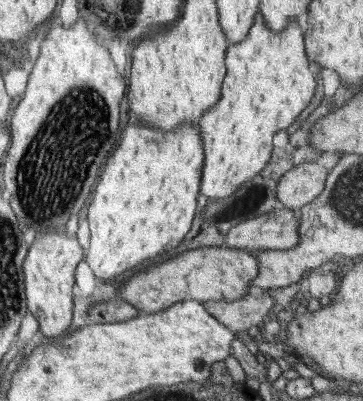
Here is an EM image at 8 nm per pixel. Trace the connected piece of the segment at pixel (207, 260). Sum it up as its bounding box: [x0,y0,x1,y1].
[117,247,259,314]

